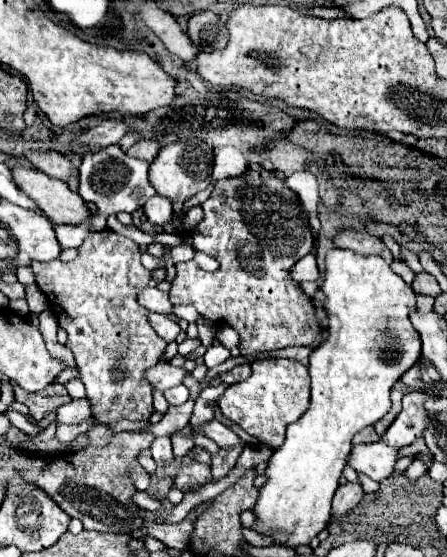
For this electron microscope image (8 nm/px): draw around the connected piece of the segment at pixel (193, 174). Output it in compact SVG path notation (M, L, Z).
M174 142L160 148L158 156L150 164L148 180L154 186L156 194L172 202L186 202L188 198L202 192L210 184L212 166L214 166L214 152L204 142Z

